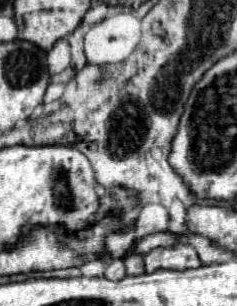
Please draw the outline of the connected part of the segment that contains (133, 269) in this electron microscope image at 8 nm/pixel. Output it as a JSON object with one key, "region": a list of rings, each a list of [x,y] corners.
{"region":[[[131,254],[125,258],[125,268],[127,268],[127,274],[145,274],[145,268],[143,268],[143,258],[139,254]]]}

